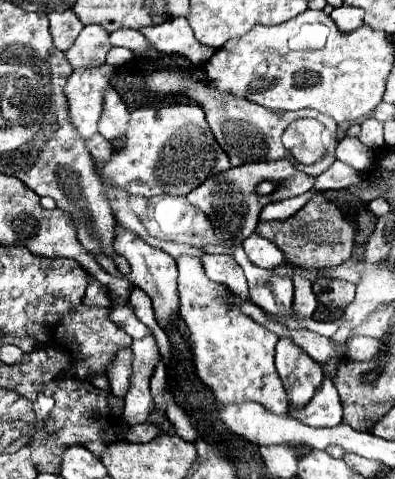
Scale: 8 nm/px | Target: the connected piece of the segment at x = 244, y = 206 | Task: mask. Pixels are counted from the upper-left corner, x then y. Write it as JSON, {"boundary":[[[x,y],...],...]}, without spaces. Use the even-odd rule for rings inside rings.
{"boundary":[[[281,159],[281,161],[259,161],[259,163],[245,163],[239,167],[231,167],[229,171],[223,171],[219,175],[211,175],[203,185],[193,189],[187,199],[199,207],[215,225],[215,235],[219,239],[235,239],[237,245],[241,245],[243,239],[247,239],[257,223],[259,223],[259,213],[263,209],[263,203],[273,203],[289,197],[303,195],[315,187],[315,177],[299,171],[291,161]],[[261,181],[271,181],[275,185],[275,191],[271,195],[259,195],[257,185]]]}

